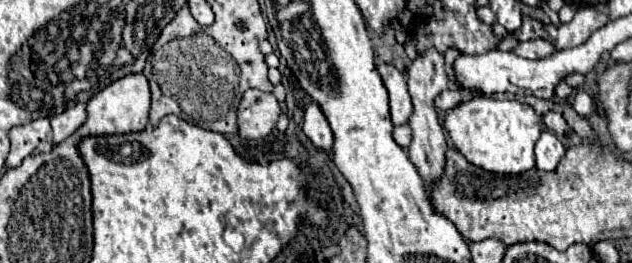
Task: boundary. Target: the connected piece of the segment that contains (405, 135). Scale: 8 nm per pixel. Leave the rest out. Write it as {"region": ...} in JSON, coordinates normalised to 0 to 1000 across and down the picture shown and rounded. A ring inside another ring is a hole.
{"region":[[[630,475],[623,483],[623,536],[633,551],[633,559],[646,559],[649,536],[652,536],[652,498],[646,475]]]}

